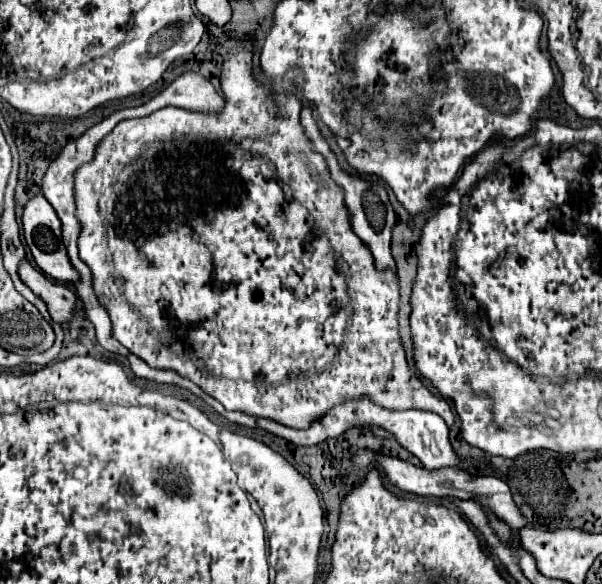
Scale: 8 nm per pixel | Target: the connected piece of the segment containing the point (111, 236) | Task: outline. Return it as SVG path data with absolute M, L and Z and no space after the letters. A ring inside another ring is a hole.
M244 39L236 43L230 49L230 53L224 57L222 75L220 75L224 107L220 113L192 113L180 107L164 107L142 119L120 121L110 131L110 135L104 137L104 141L96 145L94 159L80 165L74 171L76 217L82 225L82 231L78 237L78 251L80 251L80 259L92 271L92 287L96 291L96 297L106 307L112 319L112 337L154 369L182 371L182 377L194 381L200 389L204 389L208 395L220 401L224 409L242 411L252 417L266 417L292 429L308 429L314 421L322 419L332 407L344 401L354 401L354 399L364 399L364 397L368 397L372 403L384 409L404 411L404 409L418 407L424 411L434 411L450 427L454 423L454 413L448 401L440 395L434 395L428 387L424 387L424 383L416 377L416 373L408 369L408 361L406 361L400 335L398 335L398 277L396 273L390 269L378 271L370 249L352 231L348 209L344 203L344 189L332 179L328 163L324 161L320 153L312 151L312 143L304 135L304 127L300 123L302 101L294 89L294 83L282 81L278 83L276 91L272 91L264 83L258 83L252 75L252 55L254 55L254 39ZM270 161L276 165L276 169L280 165L288 165L288 181L280 181L280 177L276 177L276 169L272 169Z

